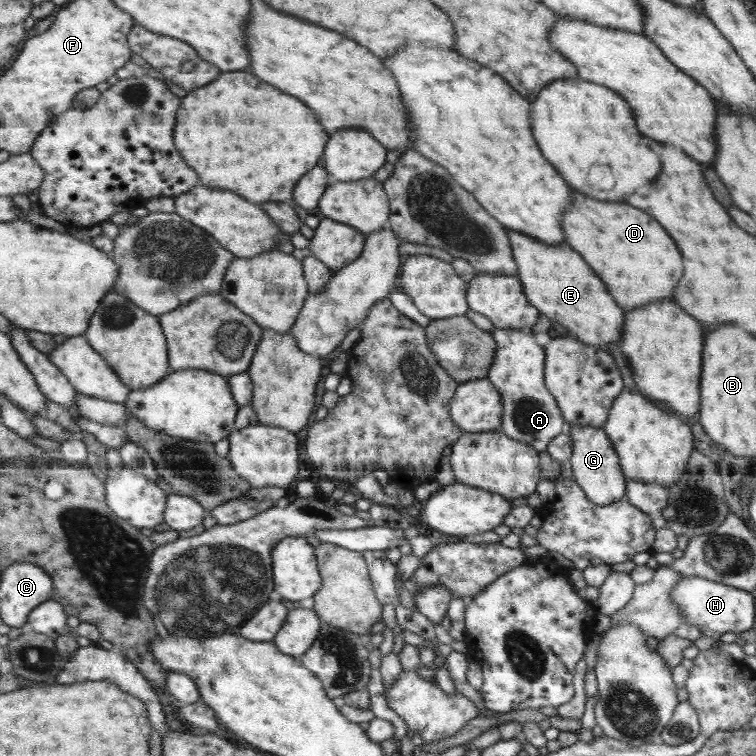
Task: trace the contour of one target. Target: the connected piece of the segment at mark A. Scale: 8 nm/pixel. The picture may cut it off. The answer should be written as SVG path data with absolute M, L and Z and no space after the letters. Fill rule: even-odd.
M495 329L491 333L497 342L497 352L488 379L502 390L506 398L506 418L500 430L510 438L525 442L539 453L549 448L549 442L560 436L567 428L556 399L544 386L544 350L534 342L530 334L520 329Z

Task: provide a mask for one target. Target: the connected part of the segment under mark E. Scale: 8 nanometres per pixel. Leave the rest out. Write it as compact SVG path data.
M506 227L517 262L517 277L525 285L526 297L538 310L542 311L552 323L558 323L568 330L570 336L582 339L600 349L610 350L610 344L620 346L620 328L624 320L622 308L606 292L602 280L592 272L592 268L574 252L566 242L550 245L530 235Z

